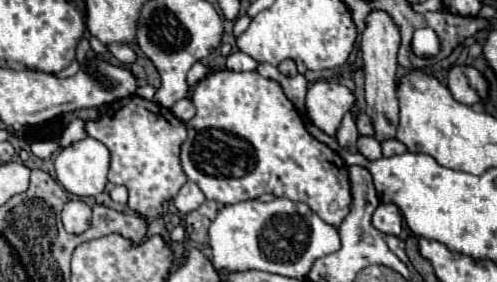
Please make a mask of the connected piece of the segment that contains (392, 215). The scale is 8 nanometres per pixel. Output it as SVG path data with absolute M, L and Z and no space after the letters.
M380 204L372 216L374 228L378 228L384 234L400 236L402 232L402 216L400 210L394 204Z

